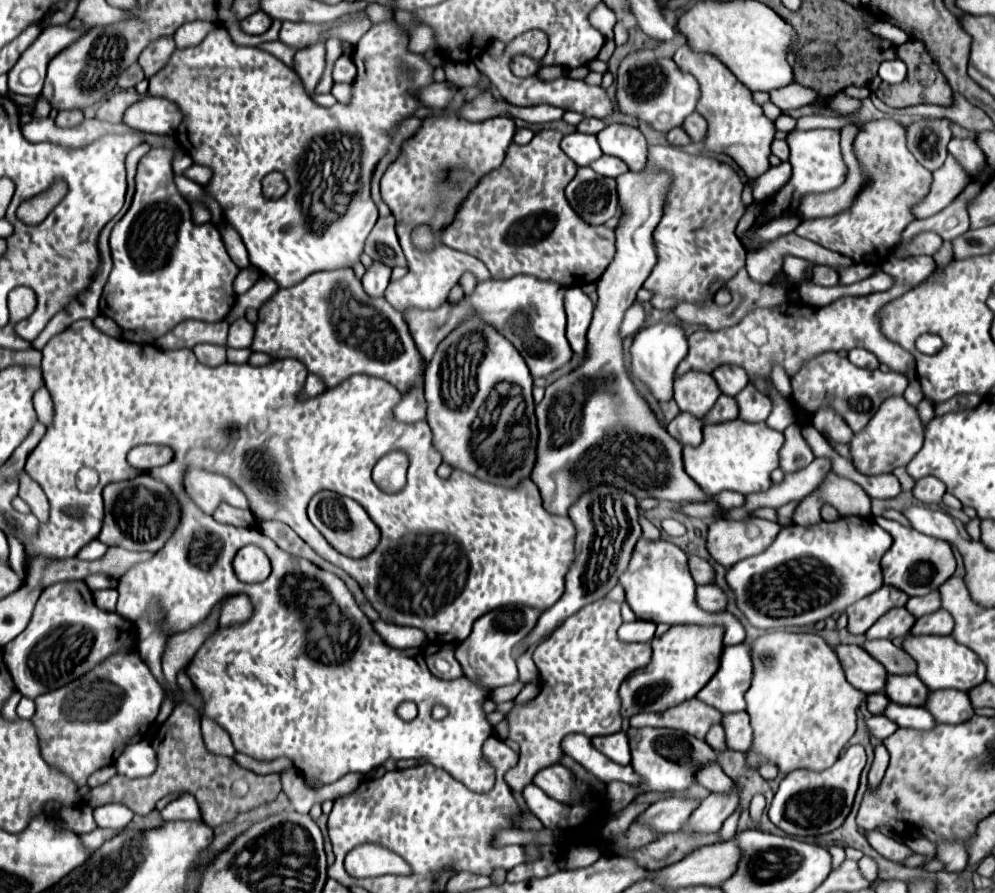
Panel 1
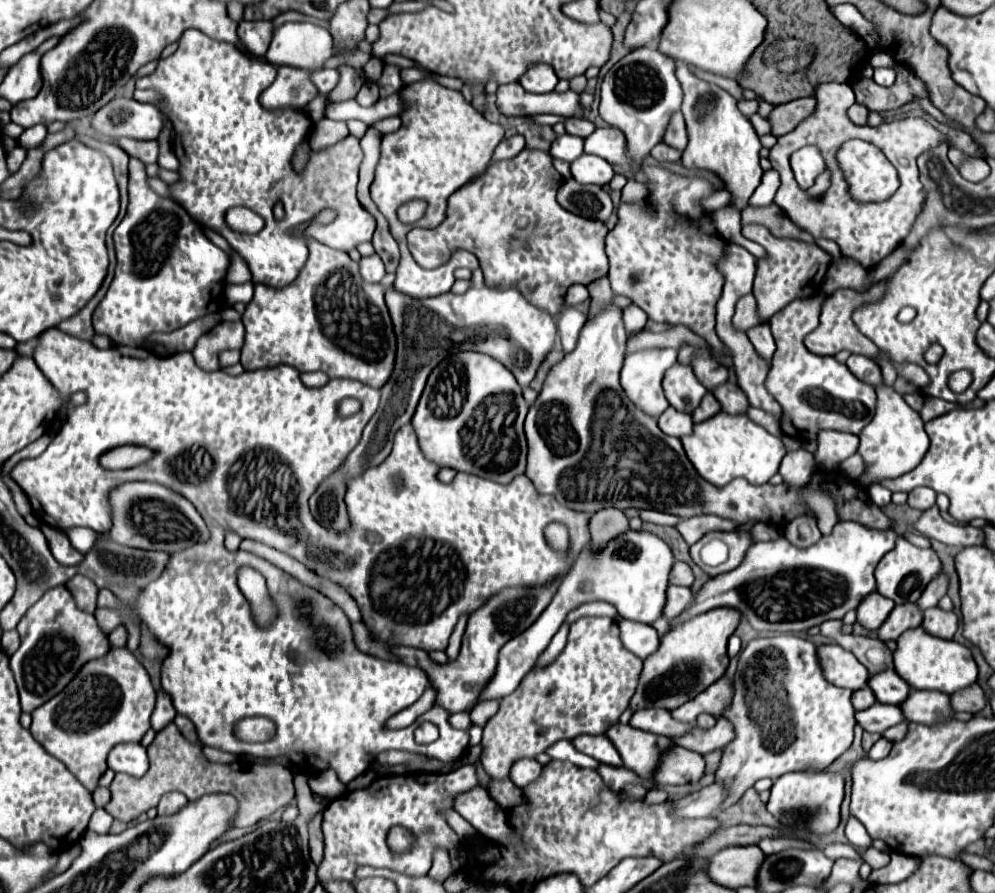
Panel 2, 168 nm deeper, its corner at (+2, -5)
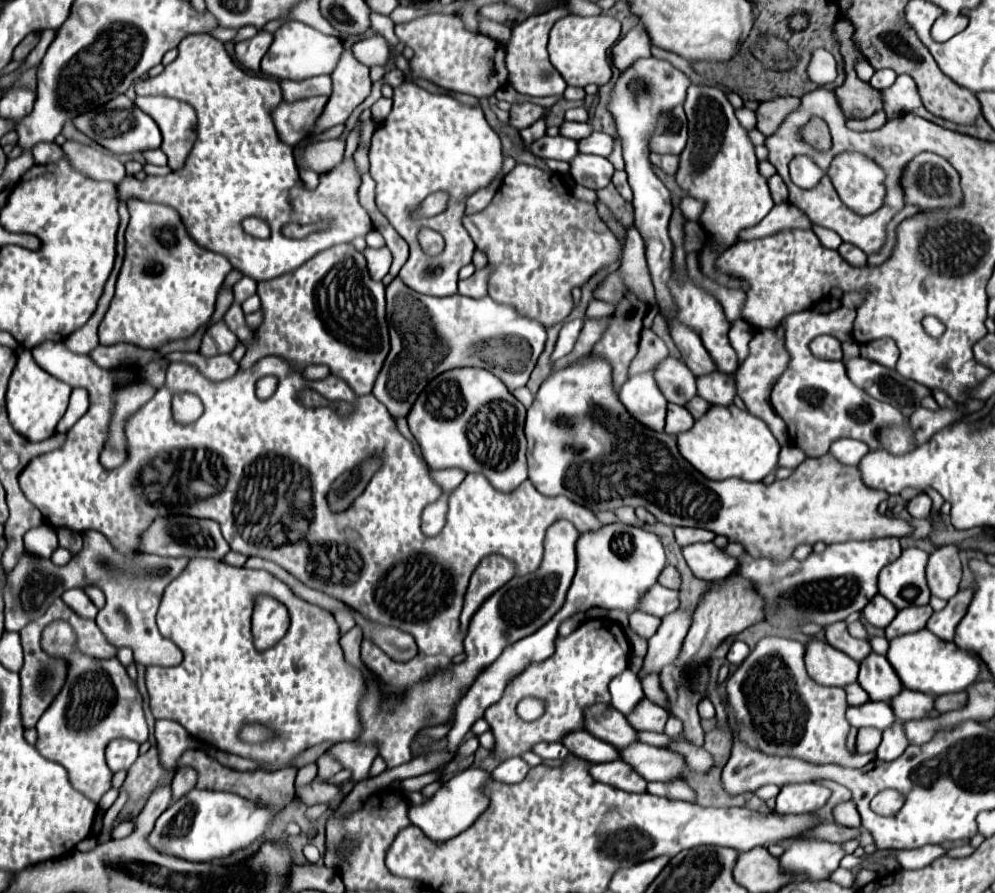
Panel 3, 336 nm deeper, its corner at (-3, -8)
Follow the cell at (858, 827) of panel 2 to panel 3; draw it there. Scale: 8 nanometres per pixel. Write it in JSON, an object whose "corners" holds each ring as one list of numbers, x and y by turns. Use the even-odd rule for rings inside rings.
{"corners":[[847,800,847,802,837,804,833,808,833,816,835,816,835,822,837,824,851,826,851,828,859,828,861,826,861,818,859,818,859,812,857,812,853,800]]}

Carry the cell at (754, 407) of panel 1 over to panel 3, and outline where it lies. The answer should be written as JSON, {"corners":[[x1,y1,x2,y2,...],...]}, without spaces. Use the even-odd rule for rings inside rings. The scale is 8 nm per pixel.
{"corners":[[715,370,715,374,707,374,707,378,697,378,697,394,709,404,729,406,735,396,735,380,731,374]]}

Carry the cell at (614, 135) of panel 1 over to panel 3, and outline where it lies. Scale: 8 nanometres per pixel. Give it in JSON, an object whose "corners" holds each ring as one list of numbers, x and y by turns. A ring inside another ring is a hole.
{"corners":[[595,132,583,140,577,142,581,154,597,154,597,156,609,156,613,150,613,138,603,132]]}

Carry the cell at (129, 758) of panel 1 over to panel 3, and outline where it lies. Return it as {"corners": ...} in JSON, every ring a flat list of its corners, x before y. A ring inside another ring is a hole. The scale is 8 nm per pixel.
{"corners":[[117,738,117,740,111,740,107,744,105,754,107,754,107,766,113,772,129,770,131,764,139,756,139,744,137,742,131,742,131,740,125,740,125,738]]}

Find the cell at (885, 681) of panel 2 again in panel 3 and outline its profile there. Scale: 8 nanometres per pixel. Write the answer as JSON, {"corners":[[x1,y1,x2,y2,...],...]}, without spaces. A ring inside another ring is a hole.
{"corners":[[871,652,859,664,857,682,861,684,863,690,867,690,871,700,883,700,883,702,889,702,903,688,899,676,891,668,889,660,881,654,875,654,875,652]]}

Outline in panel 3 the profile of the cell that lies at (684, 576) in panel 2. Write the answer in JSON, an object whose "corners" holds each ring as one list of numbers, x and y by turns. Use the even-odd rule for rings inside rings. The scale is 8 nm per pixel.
{"corners":[[665,566,663,568,663,574,659,576,659,584,661,586,665,586,665,588,679,588,679,584,681,584,681,580,679,580,679,572,673,568,673,566]]}

